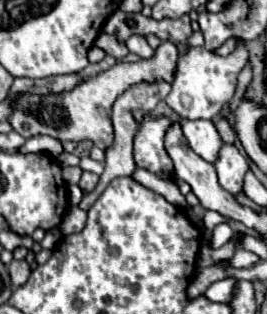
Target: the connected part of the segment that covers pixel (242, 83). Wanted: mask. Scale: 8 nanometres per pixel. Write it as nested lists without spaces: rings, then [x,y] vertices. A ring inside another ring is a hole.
[[[247,64],[247,66],[243,68],[243,72],[239,74],[239,84],[237,84],[237,90],[235,90],[235,98],[233,98],[231,110],[239,106],[239,102],[241,102],[243,94],[245,94],[245,90],[247,90],[247,86],[249,86],[249,82],[251,82],[251,66]]]

